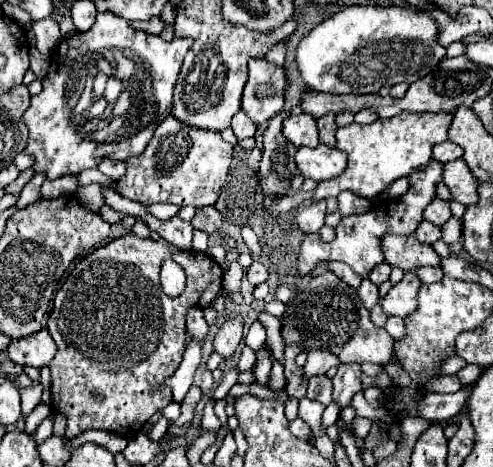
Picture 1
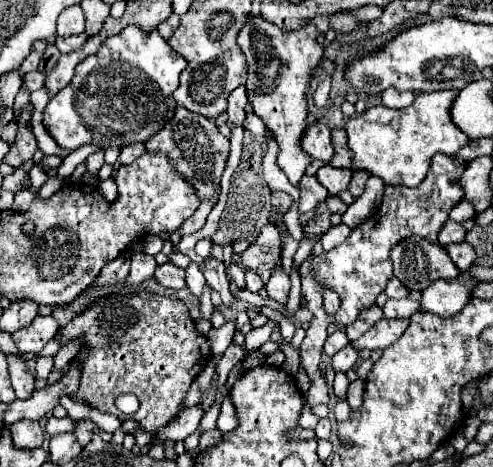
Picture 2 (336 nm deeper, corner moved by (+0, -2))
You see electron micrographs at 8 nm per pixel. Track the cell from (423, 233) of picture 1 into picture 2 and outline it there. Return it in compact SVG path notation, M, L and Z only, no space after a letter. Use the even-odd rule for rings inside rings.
M460 242L460 244L450 244L450 246L444 246L448 256L452 258L452 262L458 266L460 272L468 270L470 264L476 260L476 254L474 254L474 248L468 244L468 242Z

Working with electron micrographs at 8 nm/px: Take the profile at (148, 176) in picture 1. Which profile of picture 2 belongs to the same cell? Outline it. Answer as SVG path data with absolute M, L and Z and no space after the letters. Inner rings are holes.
M178 106L174 118L156 136L148 138L144 146L148 152L166 154L170 164L176 166L176 172L180 172L180 176L184 176L184 180L192 184L200 202L210 200L214 194L220 192L220 178L224 172L224 164L230 156L230 140L220 134L218 126L212 120L196 116L194 112Z

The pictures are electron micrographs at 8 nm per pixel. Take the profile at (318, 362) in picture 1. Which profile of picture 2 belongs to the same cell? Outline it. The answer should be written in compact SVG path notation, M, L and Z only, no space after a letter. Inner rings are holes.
M336 330L334 334L330 334L328 338L326 338L326 344L324 344L324 352L328 354L328 356L334 356L338 350L342 350L346 344L348 344L350 340L346 338L346 334L342 332L342 330Z

